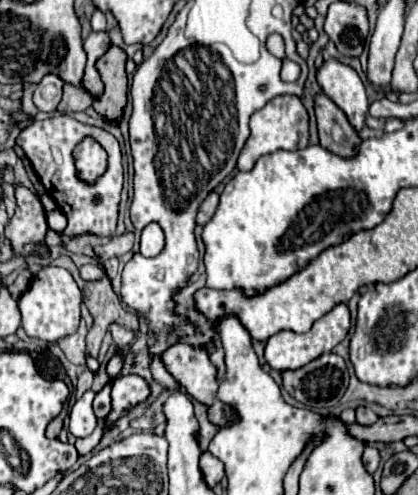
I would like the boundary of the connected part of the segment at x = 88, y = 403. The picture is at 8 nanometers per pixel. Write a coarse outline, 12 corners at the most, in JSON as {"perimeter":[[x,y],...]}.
{"perimeter":[[86,391],[70,411],[70,433],[88,437],[98,419],[94,391]]}

